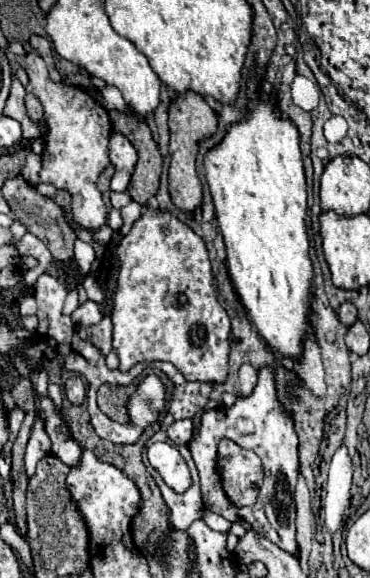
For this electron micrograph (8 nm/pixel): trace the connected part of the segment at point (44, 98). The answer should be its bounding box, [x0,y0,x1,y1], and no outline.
[21,51,111,193]

